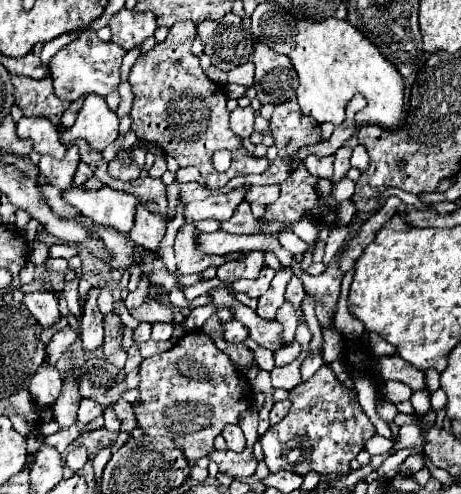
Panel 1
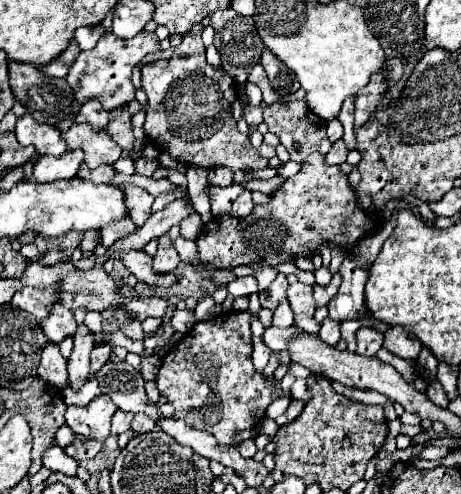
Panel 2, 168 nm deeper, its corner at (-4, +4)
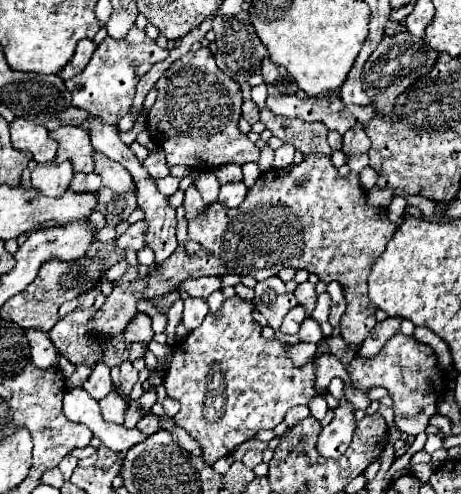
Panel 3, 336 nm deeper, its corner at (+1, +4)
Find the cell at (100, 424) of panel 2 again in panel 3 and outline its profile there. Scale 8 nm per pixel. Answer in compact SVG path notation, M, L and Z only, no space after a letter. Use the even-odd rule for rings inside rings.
M110 392L108 396L104 396L100 400L100 408L102 408L102 418L106 422L116 422L116 424L122 424L124 422L124 412L128 408L126 400L122 400L118 394Z

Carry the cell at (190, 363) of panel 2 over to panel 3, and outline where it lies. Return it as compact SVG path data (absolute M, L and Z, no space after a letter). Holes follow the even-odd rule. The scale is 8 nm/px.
M238 296L228 298L228 300L222 304L222 308L218 310L218 314L208 314L208 316L204 318L204 322L202 322L196 330L192 330L182 342L178 342L178 344L172 348L174 354L172 354L172 358L170 358L168 366L166 366L166 372L164 372L164 386L166 386L168 396L180 402L180 412L174 416L174 422L176 422L180 428L186 428L186 430L202 444L202 448L204 448L204 460L206 460L208 464L214 464L218 458L222 458L222 456L226 456L226 454L232 454L236 446L240 446L242 442L254 438L258 430L262 430L262 428L272 430L276 424L280 424L280 422L284 420L284 414L286 414L292 406L308 404L308 400L310 400L312 396L316 396L316 390L314 390L314 360L310 360L310 362L308 362L306 366L302 366L302 368L294 368L294 366L292 366L292 360L290 360L290 356L288 356L288 352L284 350L284 344L282 344L282 342L270 342L270 340L266 340L266 338L262 336L262 326L252 318L252 308L254 308L254 306L252 306L250 302L246 302L246 300L238 298Z

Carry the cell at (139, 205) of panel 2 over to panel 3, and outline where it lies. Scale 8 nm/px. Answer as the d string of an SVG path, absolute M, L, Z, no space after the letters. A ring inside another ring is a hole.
M94 154L96 158L96 174L102 178L102 184L108 186L114 194L124 194L124 192L132 192L136 196L136 188L134 188L134 180L130 176L130 172L126 168L122 168L118 162L108 160L102 154Z

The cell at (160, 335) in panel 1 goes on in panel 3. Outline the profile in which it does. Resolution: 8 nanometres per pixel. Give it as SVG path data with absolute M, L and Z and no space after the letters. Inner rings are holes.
M186 298L184 300L184 314L182 314L182 324L188 332L192 332L194 328L198 328L204 320L204 316L208 314L208 304L204 300L196 300L196 298Z

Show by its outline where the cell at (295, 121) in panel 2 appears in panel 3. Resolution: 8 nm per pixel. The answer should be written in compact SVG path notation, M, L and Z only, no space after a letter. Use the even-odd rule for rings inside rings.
M268 108L260 110L260 120L266 128L278 136L282 142L292 144L296 150L306 154L324 154L330 156L332 148L326 142L328 128L322 122L304 122L298 118L276 116Z

